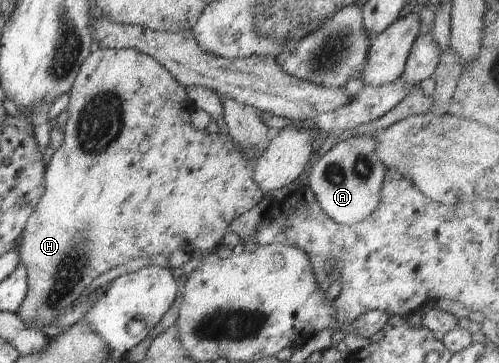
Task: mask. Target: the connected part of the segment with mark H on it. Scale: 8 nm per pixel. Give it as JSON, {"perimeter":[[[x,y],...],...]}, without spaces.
{"perimeter":[[[100,48],[90,52],[90,55],[82,62],[72,89],[70,89],[70,101],[66,108],[68,120],[64,129],[64,141],[56,149],[45,169],[44,187],[46,191],[37,201],[34,213],[30,215],[22,232],[20,244],[17,246],[20,263],[26,267],[28,274],[28,291],[17,311],[25,326],[40,330],[44,325],[56,323],[58,315],[64,309],[72,307],[74,301],[82,295],[82,291],[85,291],[96,277],[118,265],[132,261],[132,259],[151,258],[162,253],[170,256],[171,253],[180,249],[192,253],[216,252],[218,243],[227,233],[226,229],[230,223],[262,201],[264,194],[254,183],[254,167],[256,167],[257,160],[248,159],[246,153],[242,153],[242,149],[238,145],[234,145],[228,132],[209,133],[206,129],[196,129],[190,119],[190,107],[188,107],[190,94],[190,91],[170,75],[165,66],[134,48]]]}

